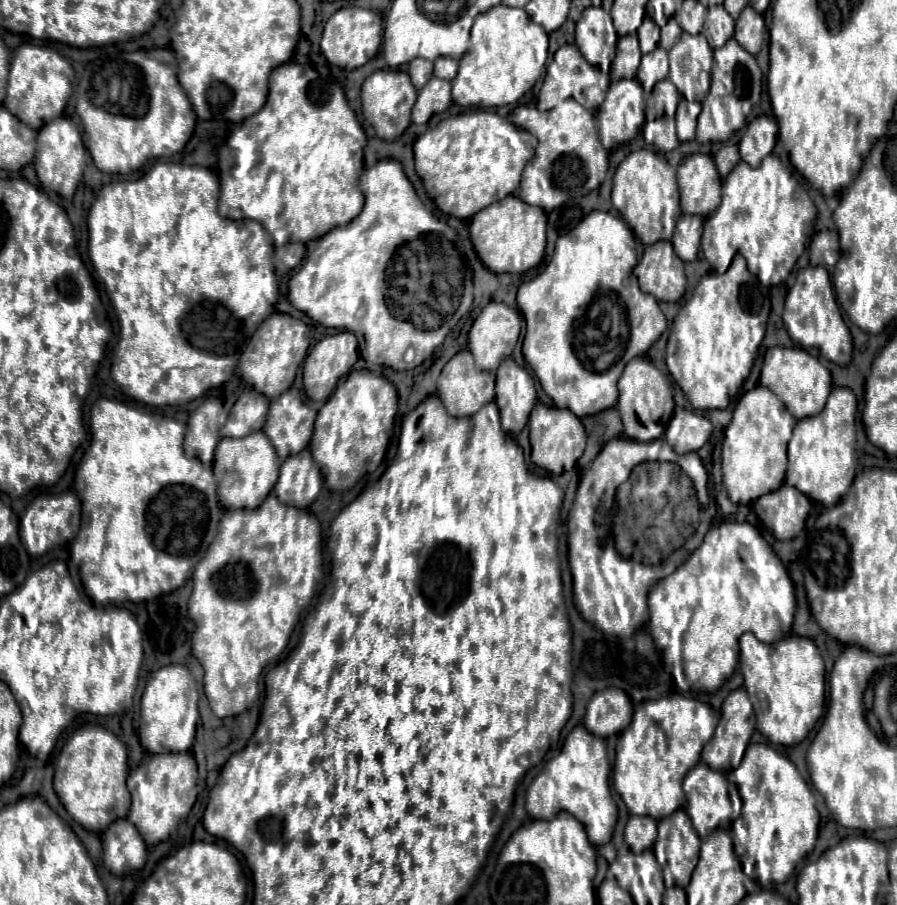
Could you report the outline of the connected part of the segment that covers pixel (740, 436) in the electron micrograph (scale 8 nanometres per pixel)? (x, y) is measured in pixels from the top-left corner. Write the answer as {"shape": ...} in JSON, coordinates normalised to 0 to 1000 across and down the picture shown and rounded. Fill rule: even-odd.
{"shape":[[[844,425],[824,441],[817,463],[808,474],[805,493],[806,536],[817,556],[837,556],[871,538],[877,518],[875,496],[886,465],[889,463],[855,428]]]}

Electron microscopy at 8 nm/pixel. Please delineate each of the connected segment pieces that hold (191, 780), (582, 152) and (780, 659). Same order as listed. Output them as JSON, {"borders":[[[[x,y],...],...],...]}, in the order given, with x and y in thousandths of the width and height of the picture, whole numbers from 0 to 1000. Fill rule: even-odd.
{"borders":[[[[182,832],[164,836],[142,861],[146,876],[146,896],[144,907],[153,914],[162,931],[175,934],[186,929],[191,918],[208,905],[217,881],[220,881],[220,843],[213,832]]],[[[634,109],[614,123],[601,123],[599,118],[581,116],[574,118],[565,131],[594,147],[601,156],[596,173],[585,182],[581,193],[579,220],[605,231],[619,231],[637,220],[639,213],[645,211],[645,218],[650,218],[672,202],[679,169],[668,156],[663,129],[657,120]]],[[[828,699],[824,716],[824,738],[844,790],[844,806],[866,823],[893,821],[918,790],[920,779],[920,735],[911,713],[891,702],[855,713],[839,699]]]]}

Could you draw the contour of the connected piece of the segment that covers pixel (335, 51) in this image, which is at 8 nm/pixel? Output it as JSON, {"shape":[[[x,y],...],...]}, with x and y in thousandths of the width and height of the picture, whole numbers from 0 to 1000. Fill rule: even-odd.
{"shape":[[[382,8],[369,17],[369,21],[362,25],[360,43],[358,43],[358,56],[365,63],[370,73],[380,76],[398,76],[407,72],[411,65],[421,60],[426,46],[427,18],[418,12],[405,10],[405,8]]]}

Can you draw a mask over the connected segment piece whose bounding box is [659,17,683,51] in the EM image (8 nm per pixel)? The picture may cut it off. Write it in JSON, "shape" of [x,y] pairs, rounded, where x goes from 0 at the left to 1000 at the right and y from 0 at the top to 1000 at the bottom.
{"shape":[[[748,19],[748,21],[744,23],[744,28],[737,32],[737,45],[735,45],[735,52],[741,54],[741,56],[746,56],[746,54],[757,45],[759,36],[761,36],[761,32],[759,32],[757,25]]]}

